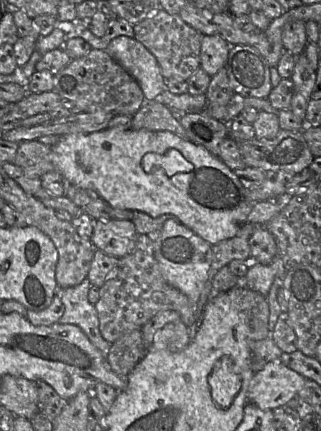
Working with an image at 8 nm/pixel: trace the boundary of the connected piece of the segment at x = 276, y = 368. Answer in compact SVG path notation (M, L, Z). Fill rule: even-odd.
M275 359L254 373L247 399L262 410L274 410L298 397L305 382L304 376L287 367L280 359Z

